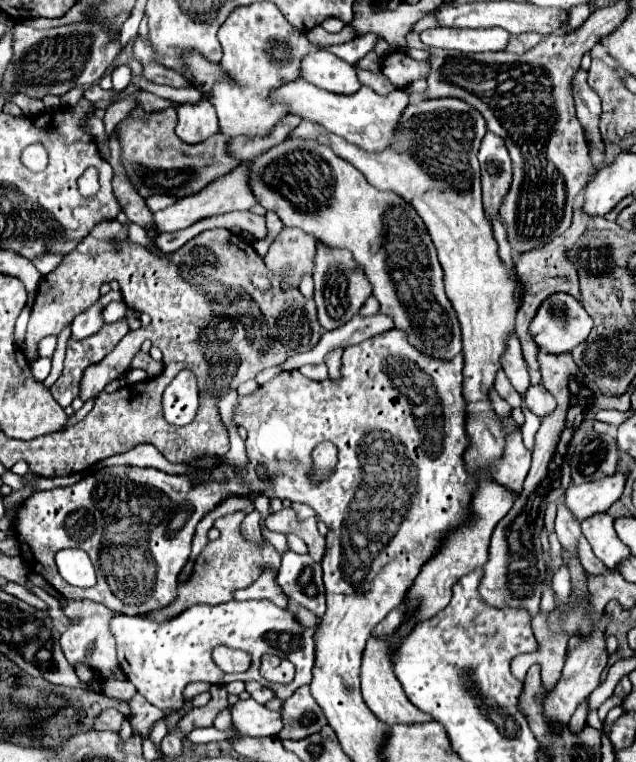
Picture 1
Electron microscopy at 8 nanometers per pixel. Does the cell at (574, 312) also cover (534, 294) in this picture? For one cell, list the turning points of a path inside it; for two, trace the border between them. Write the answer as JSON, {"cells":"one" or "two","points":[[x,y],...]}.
{"cells":"two","points":[[539,350],[539,347],[530,335],[529,326],[542,301],[545,301],[552,293],[557,292],[569,293],[580,300]]}

